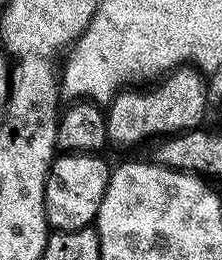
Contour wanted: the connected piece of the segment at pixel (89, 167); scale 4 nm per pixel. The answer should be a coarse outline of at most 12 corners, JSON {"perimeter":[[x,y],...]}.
{"perimeter":[[56,156],[45,219],[75,232],[94,222],[111,178],[106,156]]}

